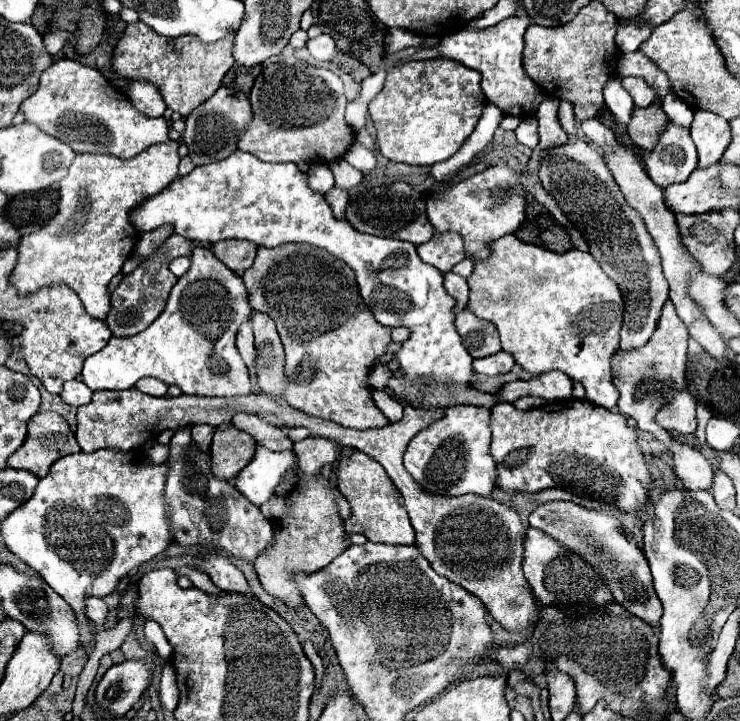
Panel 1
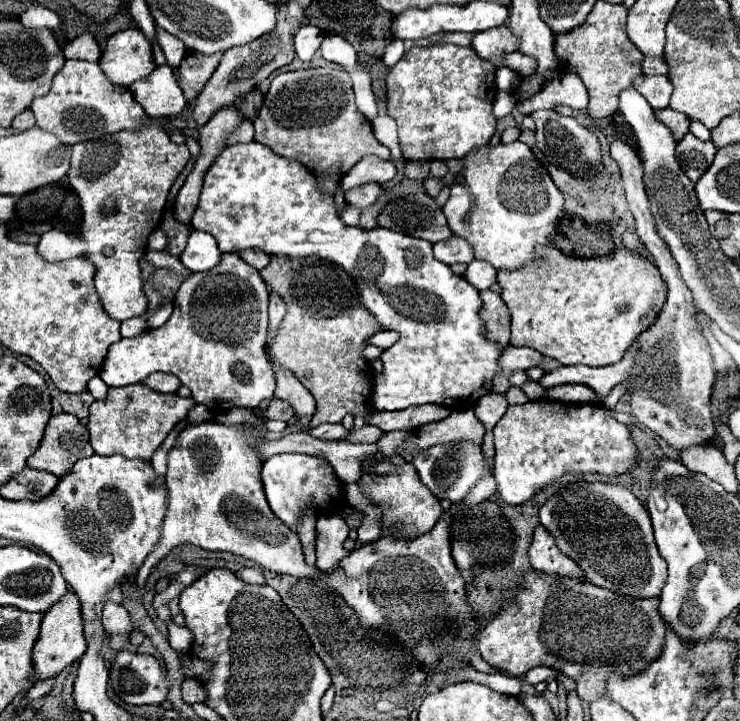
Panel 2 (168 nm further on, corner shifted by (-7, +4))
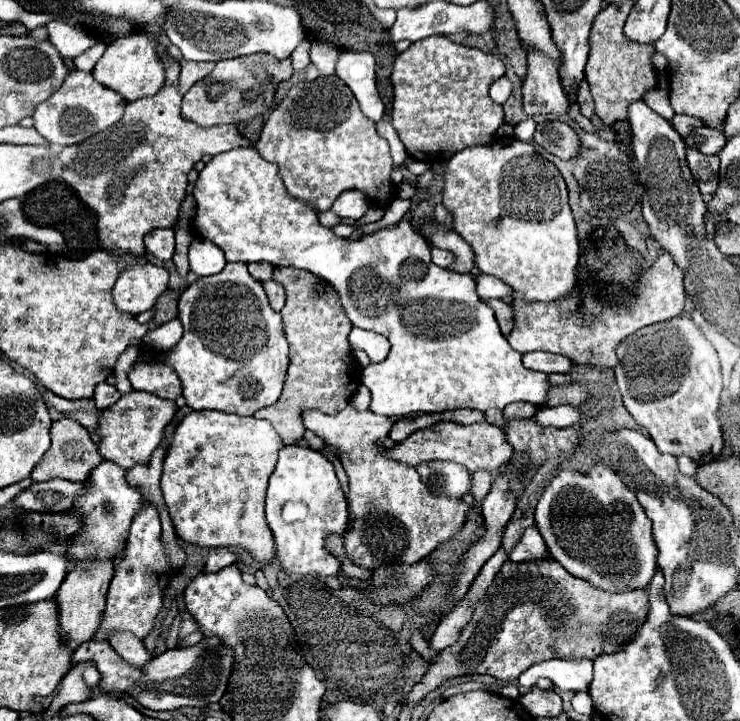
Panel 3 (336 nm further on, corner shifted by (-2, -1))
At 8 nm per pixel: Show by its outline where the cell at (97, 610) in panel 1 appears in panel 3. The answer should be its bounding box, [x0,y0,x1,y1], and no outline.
[110,632,154,668]

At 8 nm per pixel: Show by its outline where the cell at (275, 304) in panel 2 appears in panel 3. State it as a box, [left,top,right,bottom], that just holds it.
[264,280,286,310]

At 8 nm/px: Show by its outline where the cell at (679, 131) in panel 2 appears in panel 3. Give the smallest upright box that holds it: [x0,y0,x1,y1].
[672,114,702,136]

